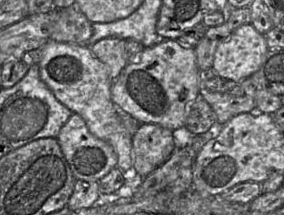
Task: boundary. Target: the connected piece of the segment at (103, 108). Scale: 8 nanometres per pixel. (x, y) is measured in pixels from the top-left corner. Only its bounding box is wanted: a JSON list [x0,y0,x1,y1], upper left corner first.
[34,41,133,173]

